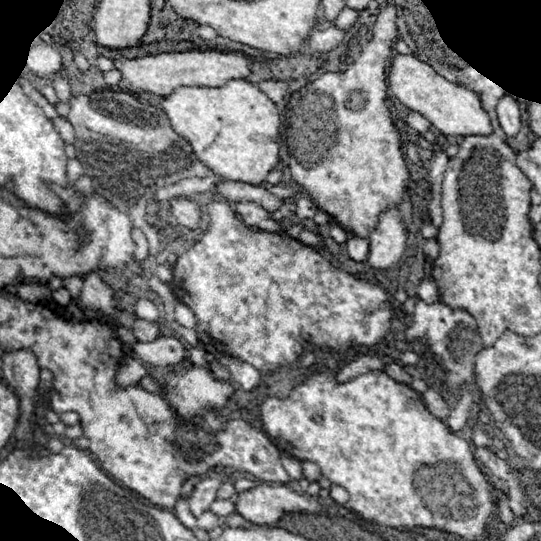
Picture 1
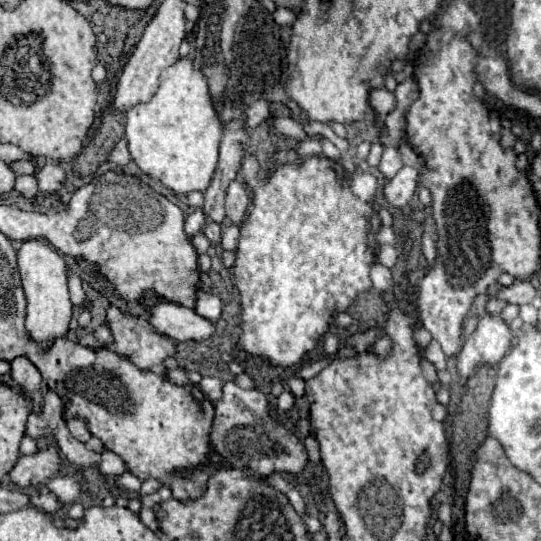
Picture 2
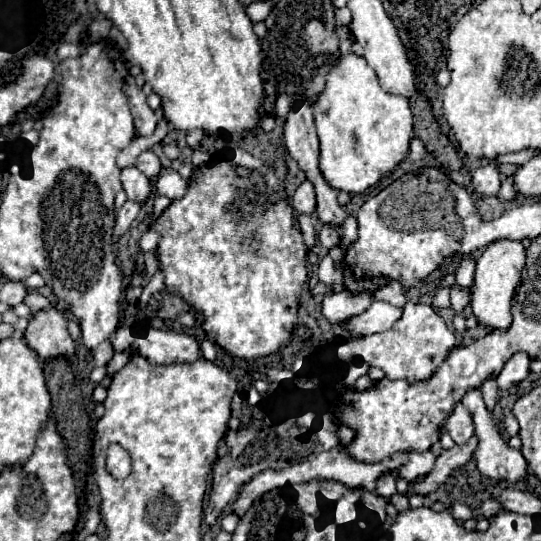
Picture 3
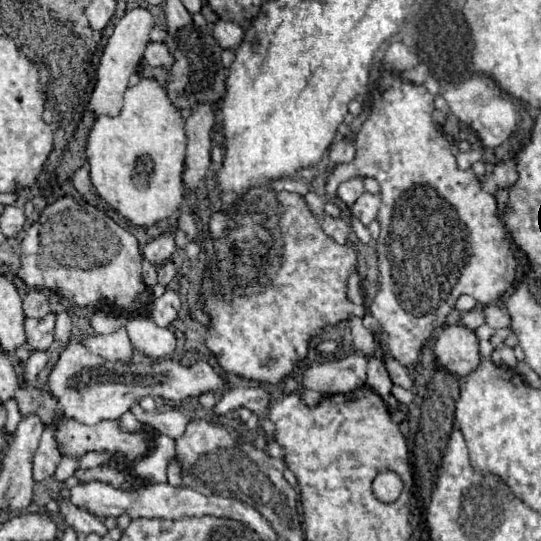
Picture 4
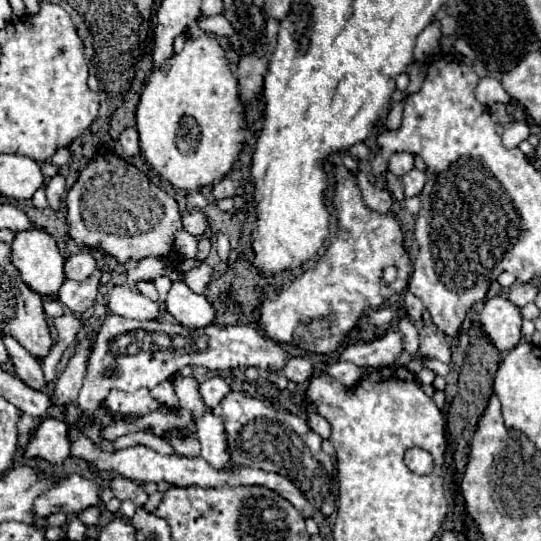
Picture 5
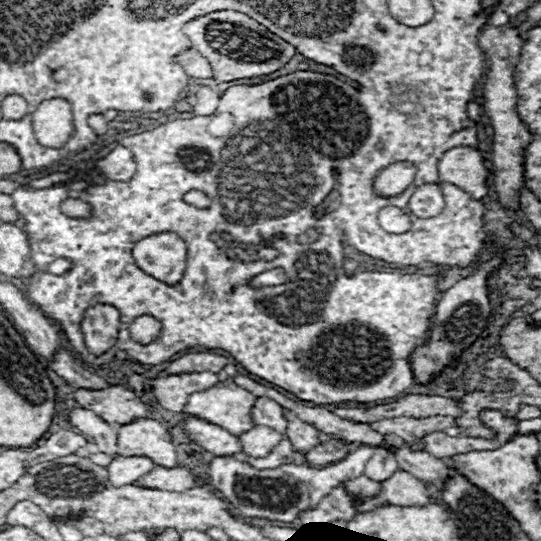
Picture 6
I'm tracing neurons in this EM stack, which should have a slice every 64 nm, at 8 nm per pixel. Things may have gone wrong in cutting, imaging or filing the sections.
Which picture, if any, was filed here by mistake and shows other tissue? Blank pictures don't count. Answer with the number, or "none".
6

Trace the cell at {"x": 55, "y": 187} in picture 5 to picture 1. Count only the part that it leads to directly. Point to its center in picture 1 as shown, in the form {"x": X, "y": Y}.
{"x": 325, "y": 41}

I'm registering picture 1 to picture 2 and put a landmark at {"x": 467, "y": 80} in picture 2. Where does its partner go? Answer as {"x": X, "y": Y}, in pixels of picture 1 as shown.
{"x": 35, "y": 358}

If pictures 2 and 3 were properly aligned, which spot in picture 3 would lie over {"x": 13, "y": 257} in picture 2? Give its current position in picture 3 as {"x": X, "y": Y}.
{"x": 527, "y": 257}

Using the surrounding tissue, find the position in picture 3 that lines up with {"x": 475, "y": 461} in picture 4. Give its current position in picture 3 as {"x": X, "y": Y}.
{"x": 29, "y": 439}

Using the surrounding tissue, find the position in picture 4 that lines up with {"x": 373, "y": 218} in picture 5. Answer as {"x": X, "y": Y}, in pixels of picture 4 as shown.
{"x": 330, "y": 245}

